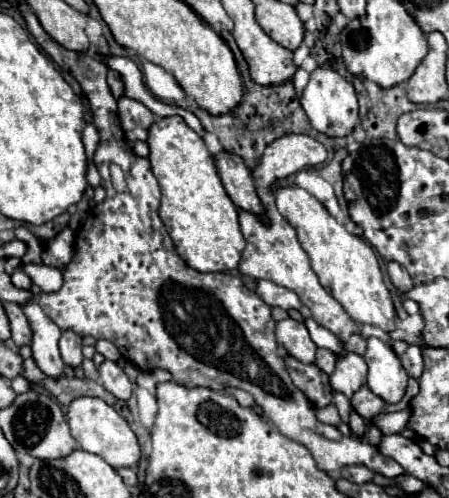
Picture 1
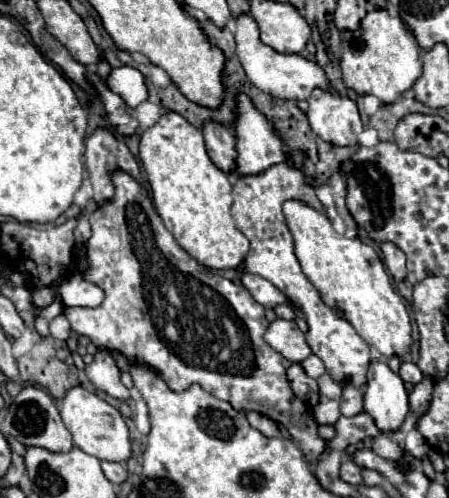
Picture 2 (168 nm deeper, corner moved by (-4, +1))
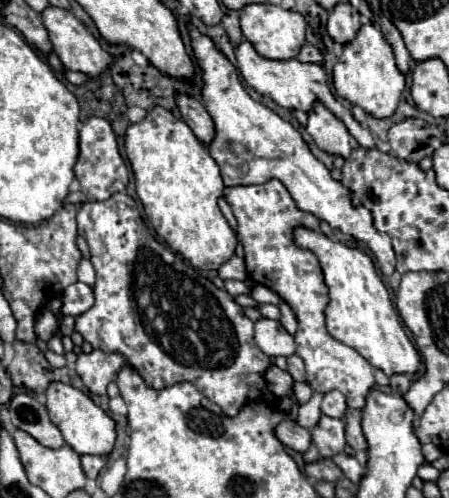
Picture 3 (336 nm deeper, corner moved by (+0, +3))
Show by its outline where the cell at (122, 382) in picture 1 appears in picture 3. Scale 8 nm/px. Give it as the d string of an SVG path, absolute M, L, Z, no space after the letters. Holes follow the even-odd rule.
M93 350L91 354L79 354L75 362L75 372L81 376L83 384L91 394L105 394L109 382L117 380L119 370L125 366L125 358L117 352L107 354Z

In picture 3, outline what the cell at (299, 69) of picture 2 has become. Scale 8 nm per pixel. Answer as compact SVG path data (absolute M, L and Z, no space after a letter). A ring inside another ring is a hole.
M245 40L239 48L237 48L237 66L239 72L243 76L243 80L259 94L269 96L273 102L277 102L279 106L287 108L287 110L303 110L309 112L313 108L313 102L321 102L327 110L331 110L333 114L337 114L337 118L341 118L341 122L345 122L349 134L353 134L353 138L359 142L361 148L375 148L375 138L371 136L371 132L367 128L363 128L361 124L355 122L355 118L351 116L351 112L347 108L343 108L335 96L331 94L331 88L327 84L327 76L323 72L323 68L319 64L303 64L299 60L267 60L263 56L259 56L255 52L255 48Z

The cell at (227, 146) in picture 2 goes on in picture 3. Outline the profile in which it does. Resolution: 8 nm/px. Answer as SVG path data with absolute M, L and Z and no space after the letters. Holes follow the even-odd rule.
M175 92L175 104L179 106L181 116L187 122L187 126L193 130L193 134L203 144L209 144L213 140L213 136L215 136L215 126L213 126L211 116L203 108L203 104L197 98L181 94L181 92Z

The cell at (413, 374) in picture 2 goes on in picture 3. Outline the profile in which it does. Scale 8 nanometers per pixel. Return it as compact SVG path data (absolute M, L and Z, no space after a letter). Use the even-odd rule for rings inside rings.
M395 374L395 376L391 376L391 382L389 382L389 386L399 394L405 394L409 390L409 384L411 384L411 380L405 374Z

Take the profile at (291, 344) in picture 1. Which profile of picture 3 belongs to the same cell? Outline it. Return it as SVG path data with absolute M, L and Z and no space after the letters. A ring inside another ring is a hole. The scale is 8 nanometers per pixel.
M261 318L255 322L255 344L267 356L291 356L295 354L293 336L277 322Z

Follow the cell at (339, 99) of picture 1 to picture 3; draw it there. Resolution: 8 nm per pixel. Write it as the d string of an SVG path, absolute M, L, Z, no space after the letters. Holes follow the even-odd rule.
M315 102L315 106L309 112L309 124L307 132L315 140L315 144L333 156L349 158L351 150L357 148L357 140L347 132L345 124L337 120L323 104Z

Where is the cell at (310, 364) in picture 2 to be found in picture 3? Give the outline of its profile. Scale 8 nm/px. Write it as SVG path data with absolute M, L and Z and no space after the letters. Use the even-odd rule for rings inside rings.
M291 354L287 358L287 372L293 376L293 380L297 382L303 382L305 380L305 366L303 366L303 360L297 356L297 354Z

